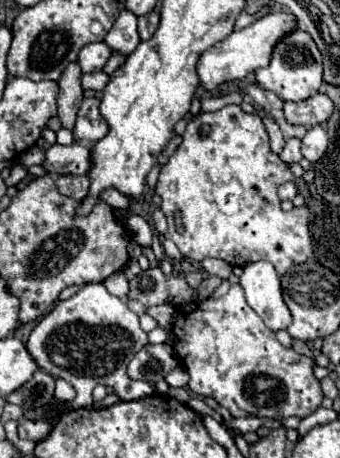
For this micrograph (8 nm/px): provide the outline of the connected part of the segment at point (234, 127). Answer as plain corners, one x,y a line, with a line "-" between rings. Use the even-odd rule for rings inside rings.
226,105
214,113
200,113
190,119
180,147
162,167
156,183
156,193
162,197
160,209
168,221
164,237
172,239
184,259
194,263
204,257
216,257
232,267
246,267
248,263
264,259
276,267
278,275
284,275
292,265
306,263
314,255
312,237
308,233
308,209
296,207
288,213
280,209
276,189
292,179
290,167
270,151
260,115
244,113
240,105
-
204,125
210,127
208,135
200,135

